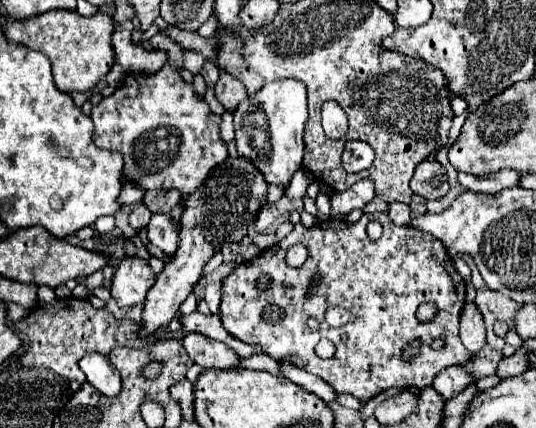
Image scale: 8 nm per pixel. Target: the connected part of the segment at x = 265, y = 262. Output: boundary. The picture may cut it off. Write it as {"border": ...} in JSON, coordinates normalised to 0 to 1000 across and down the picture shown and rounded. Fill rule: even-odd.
{"border":[[[701,495],[679,500],[664,523],[646,514],[590,519],[582,533],[552,523],[530,561],[515,565],[474,607],[440,621],[414,654],[410,743],[414,762],[440,794],[489,808],[493,827],[515,846],[567,860],[612,893],[631,921],[653,921],[687,939],[728,907],[806,902],[821,864],[873,846],[873,818],[854,785],[866,701],[869,664],[847,631],[828,570],[772,528],[739,528],[720,500]],[[694,514],[709,519],[716,533],[709,561],[683,551],[683,528]],[[552,565],[575,579],[575,607],[560,626],[541,626],[530,598]],[[586,636],[604,645],[593,668],[578,659]],[[485,640],[507,645],[507,668],[493,682],[478,678]],[[787,706],[810,706],[817,715],[813,743],[799,757],[776,743],[776,720]],[[612,715],[638,715],[668,743],[634,766],[619,766],[604,748]],[[575,743],[593,748],[590,771],[575,766]],[[638,776],[649,785],[646,799],[634,794]],[[597,790],[612,790],[627,808],[627,827],[612,841],[586,822]],[[810,790],[828,790],[832,813],[806,818],[802,799]],[[769,794],[784,799],[784,822],[769,832],[765,846],[750,846],[750,813]]]}

